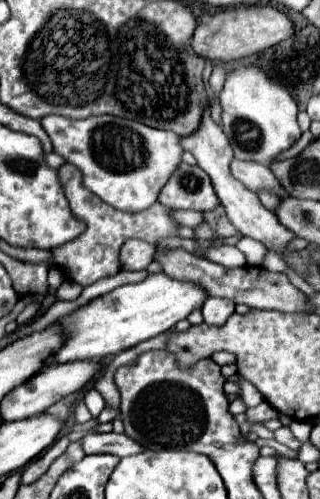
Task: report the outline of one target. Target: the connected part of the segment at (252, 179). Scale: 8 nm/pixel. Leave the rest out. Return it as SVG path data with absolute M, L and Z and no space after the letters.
M236 158L230 162L230 172L234 174L236 180L240 180L248 190L260 192L260 190L270 190L278 194L280 198L286 198L286 190L282 190L280 182L276 176L270 172L268 166L258 164L258 162L238 162Z

